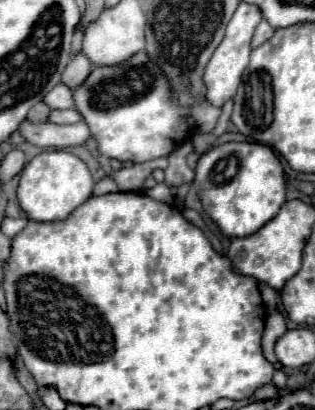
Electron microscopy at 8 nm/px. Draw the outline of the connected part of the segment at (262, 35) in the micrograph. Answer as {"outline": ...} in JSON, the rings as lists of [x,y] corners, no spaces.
{"outline":[[[263,19],[259,25],[257,25],[257,29],[255,29],[255,35],[253,35],[253,41],[251,41],[251,47],[255,49],[255,47],[259,47],[259,45],[263,45],[271,35],[273,35],[273,27]]]}

